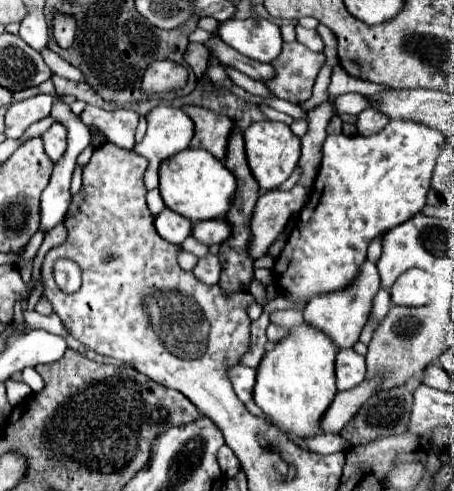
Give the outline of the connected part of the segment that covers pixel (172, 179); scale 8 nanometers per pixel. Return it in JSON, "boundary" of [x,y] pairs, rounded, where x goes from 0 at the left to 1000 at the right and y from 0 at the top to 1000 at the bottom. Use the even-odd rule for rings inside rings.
{"boundary":[[[405,303],[401,312],[370,320],[348,340],[348,360],[348,385],[366,422],[405,438],[419,450],[489,446],[511,422],[520,365],[485,324],[467,320],[467,312],[454,312],[449,303]]]}

